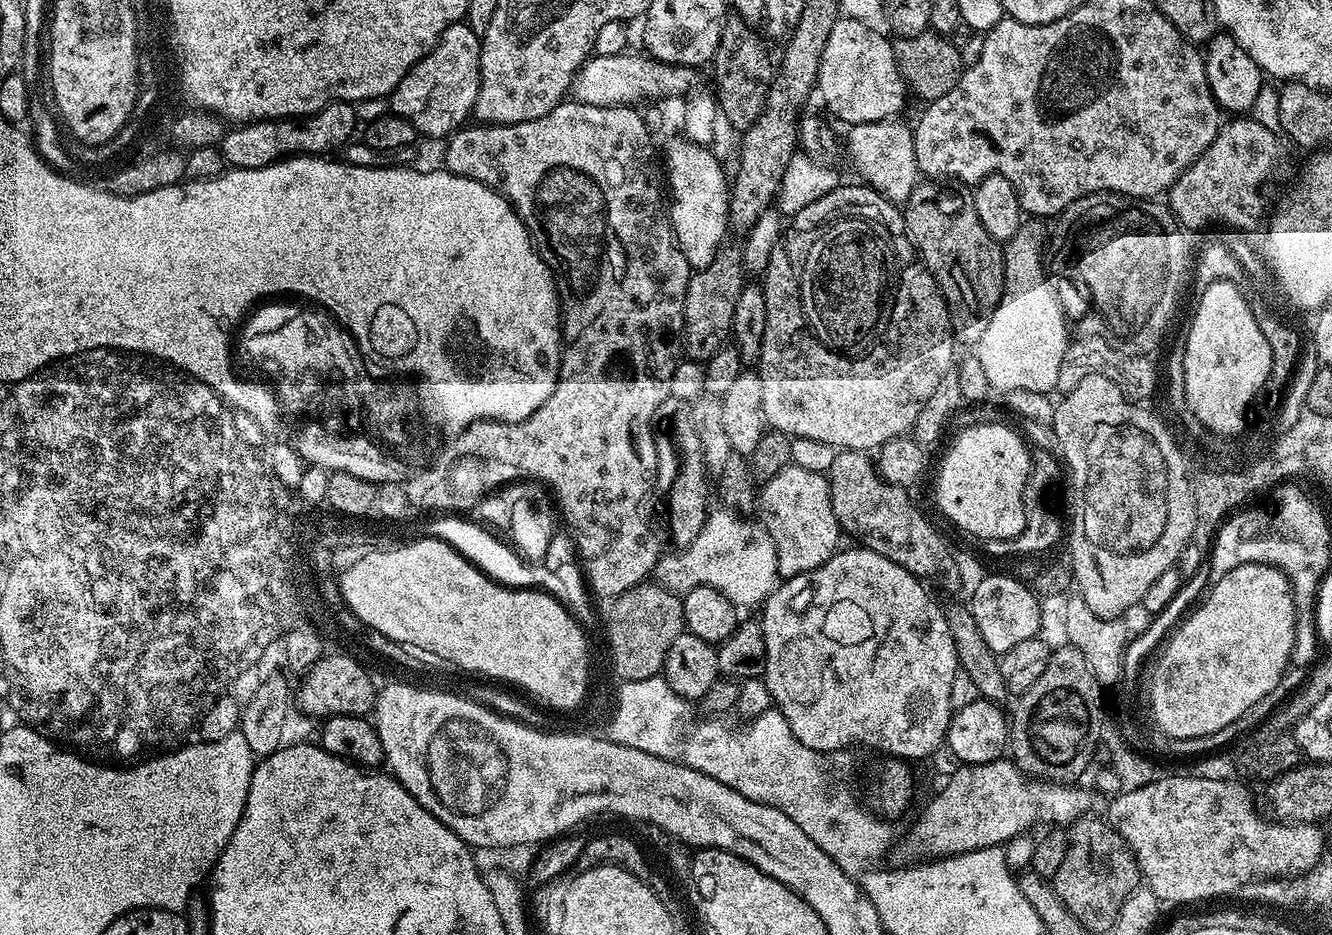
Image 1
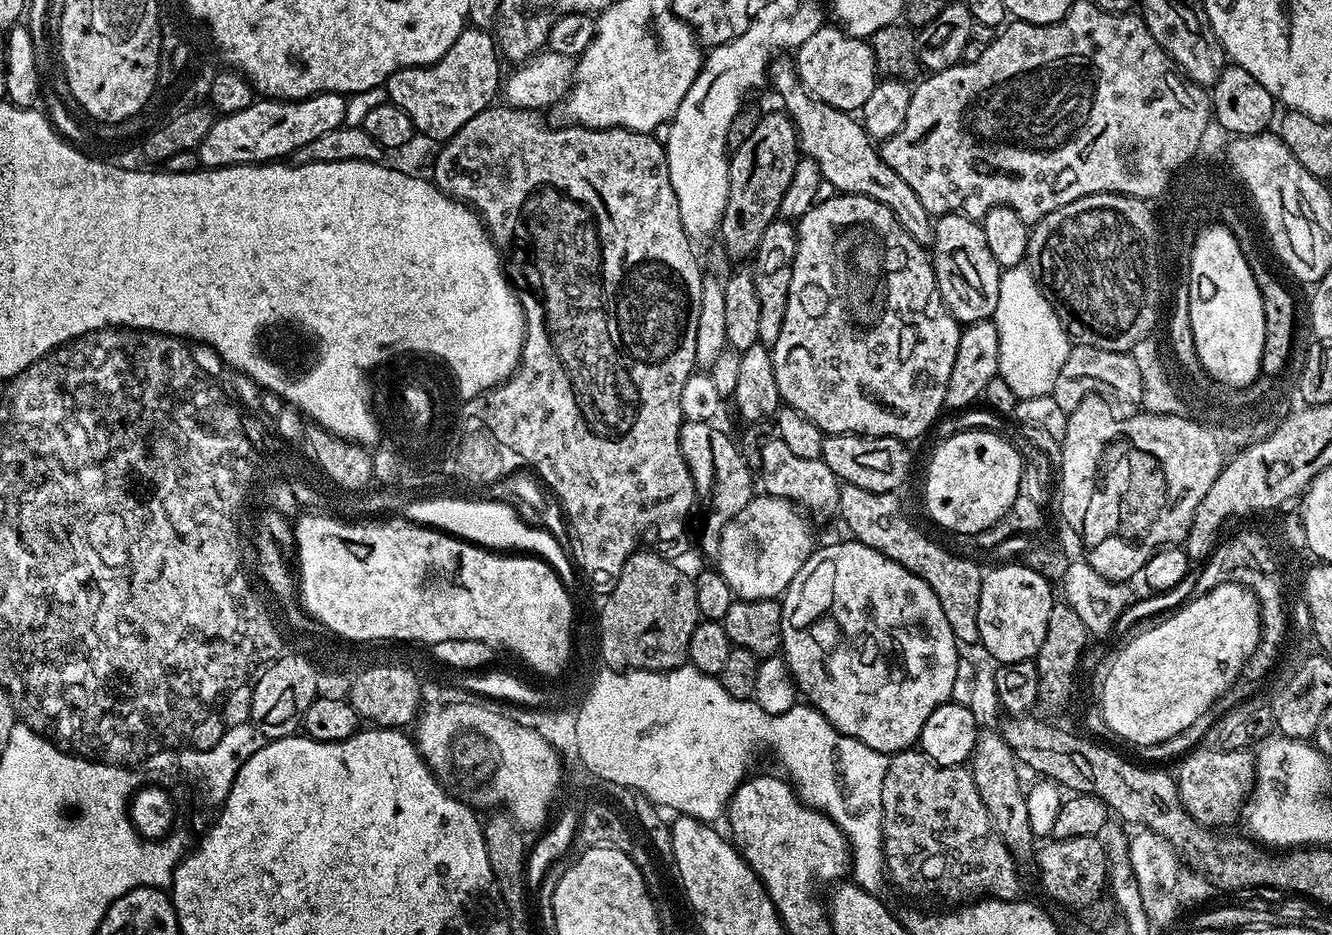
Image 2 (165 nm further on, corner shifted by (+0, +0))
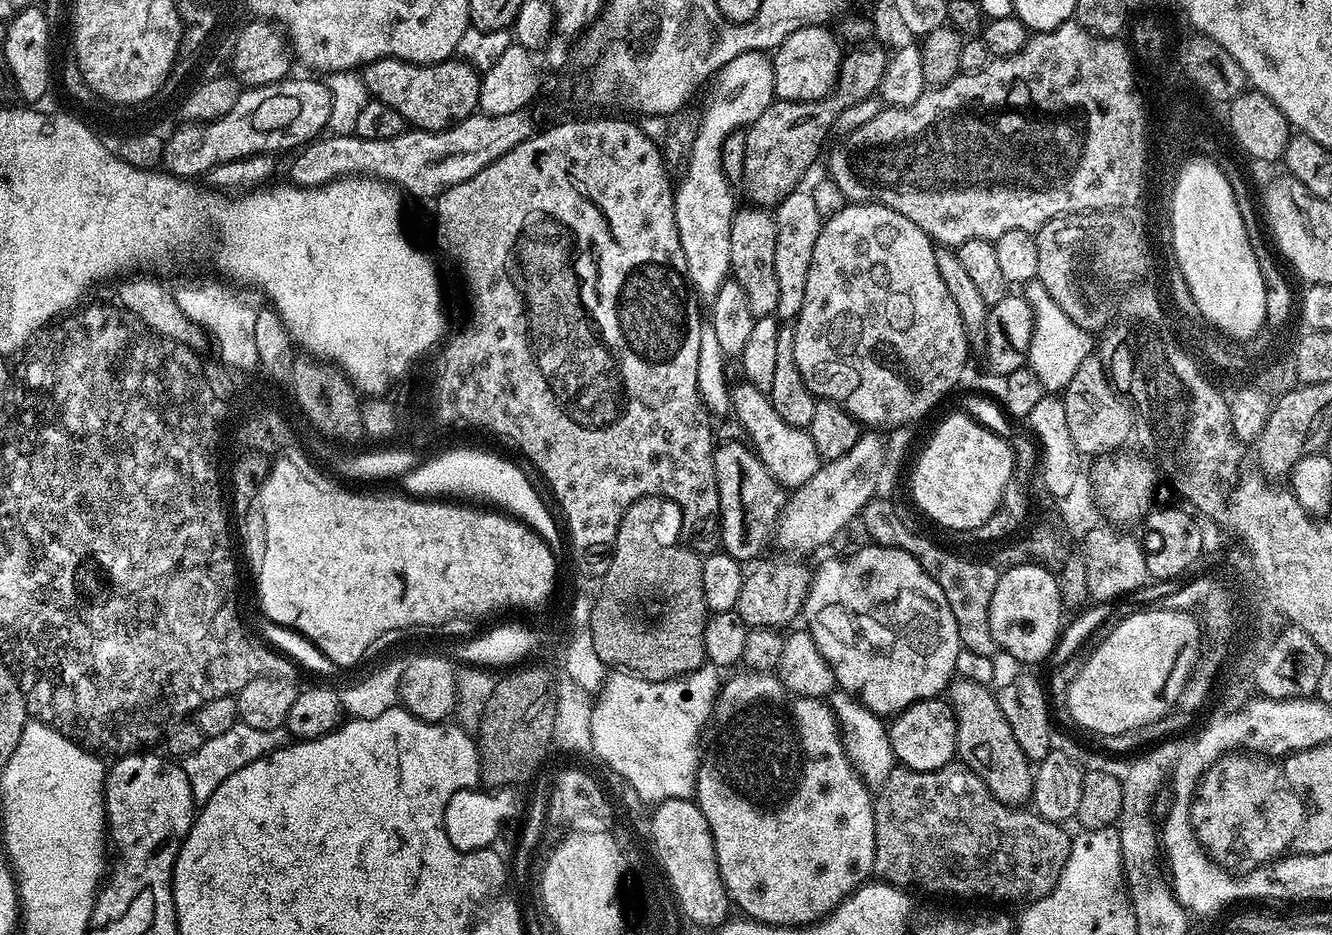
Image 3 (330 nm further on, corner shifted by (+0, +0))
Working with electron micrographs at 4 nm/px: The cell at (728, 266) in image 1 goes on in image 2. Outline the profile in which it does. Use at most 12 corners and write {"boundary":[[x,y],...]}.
{"boundary":[[763,113],[731,153],[718,240],[749,259],[801,154],[796,126]]}

